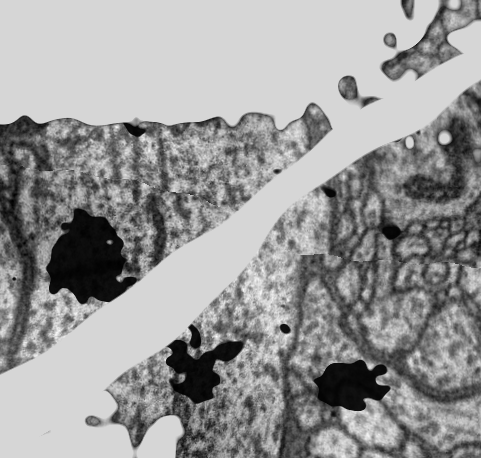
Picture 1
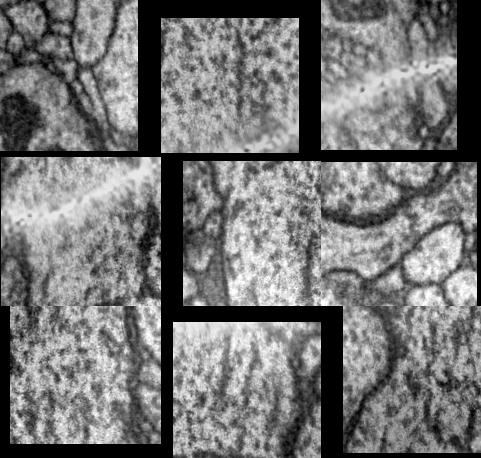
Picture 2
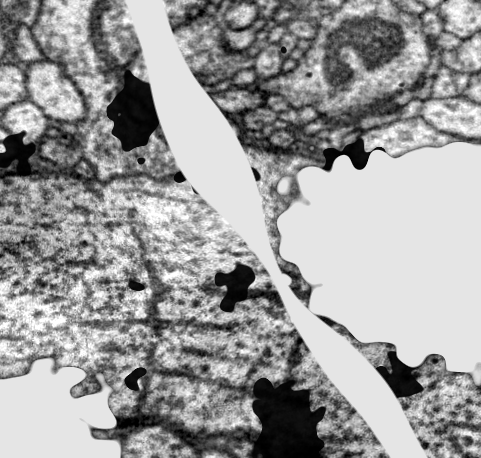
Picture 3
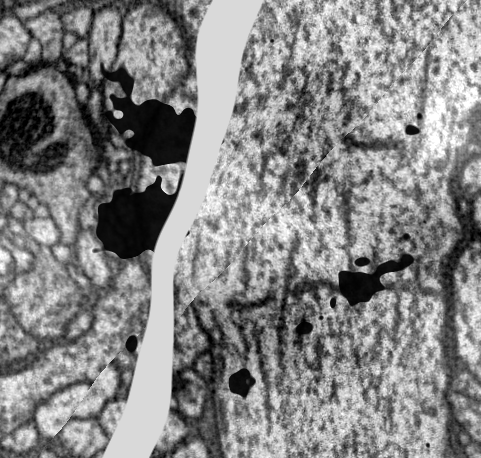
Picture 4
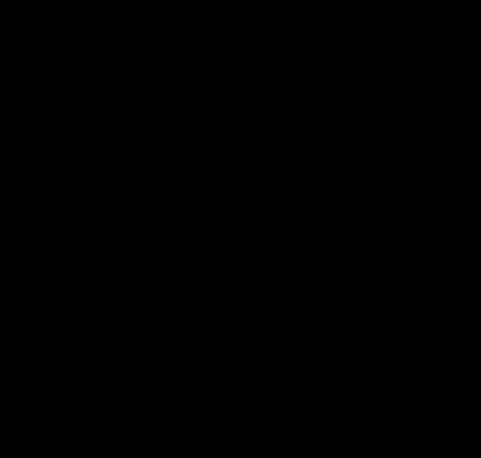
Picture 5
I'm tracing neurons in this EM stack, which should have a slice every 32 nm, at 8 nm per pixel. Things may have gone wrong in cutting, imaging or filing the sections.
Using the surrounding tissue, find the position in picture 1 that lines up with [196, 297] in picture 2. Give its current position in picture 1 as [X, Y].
[311, 455]

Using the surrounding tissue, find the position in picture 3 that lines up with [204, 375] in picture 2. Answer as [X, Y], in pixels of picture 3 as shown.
[240, 337]

